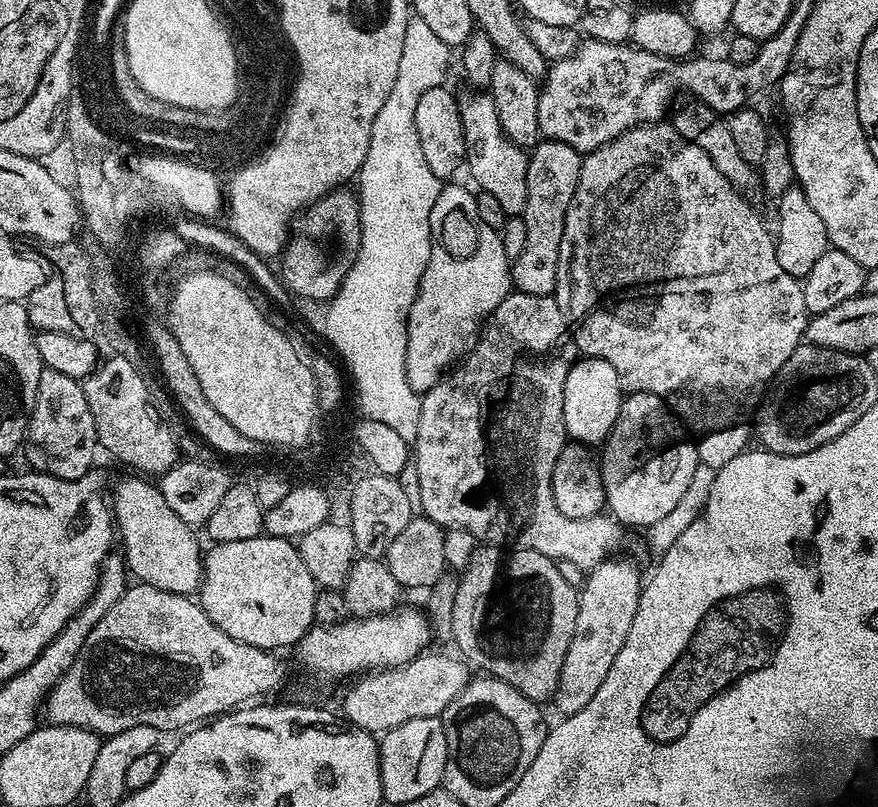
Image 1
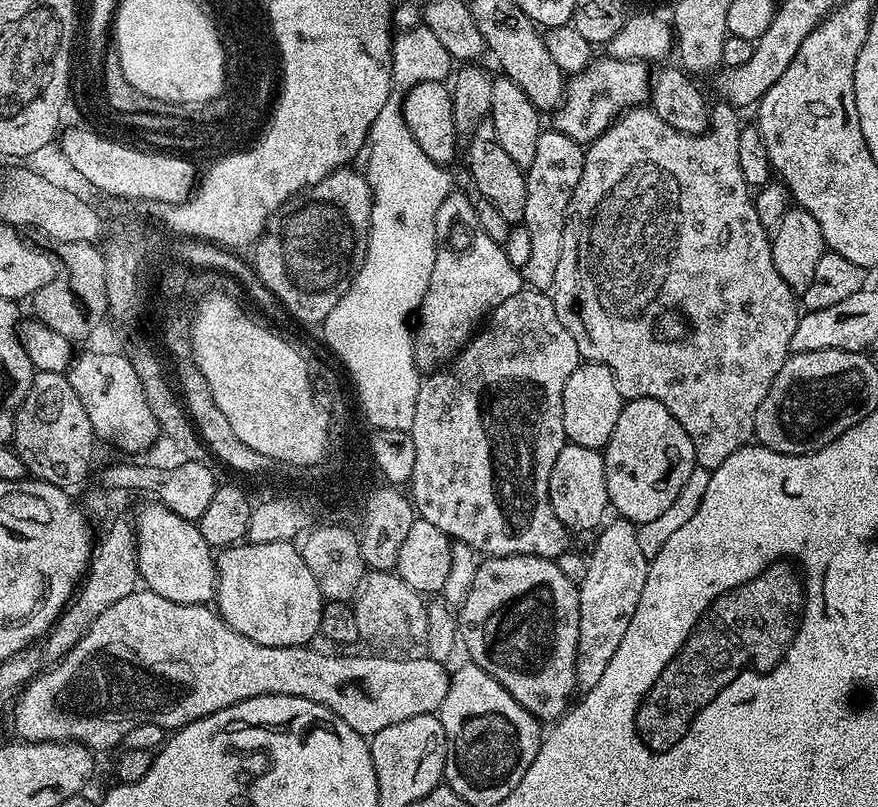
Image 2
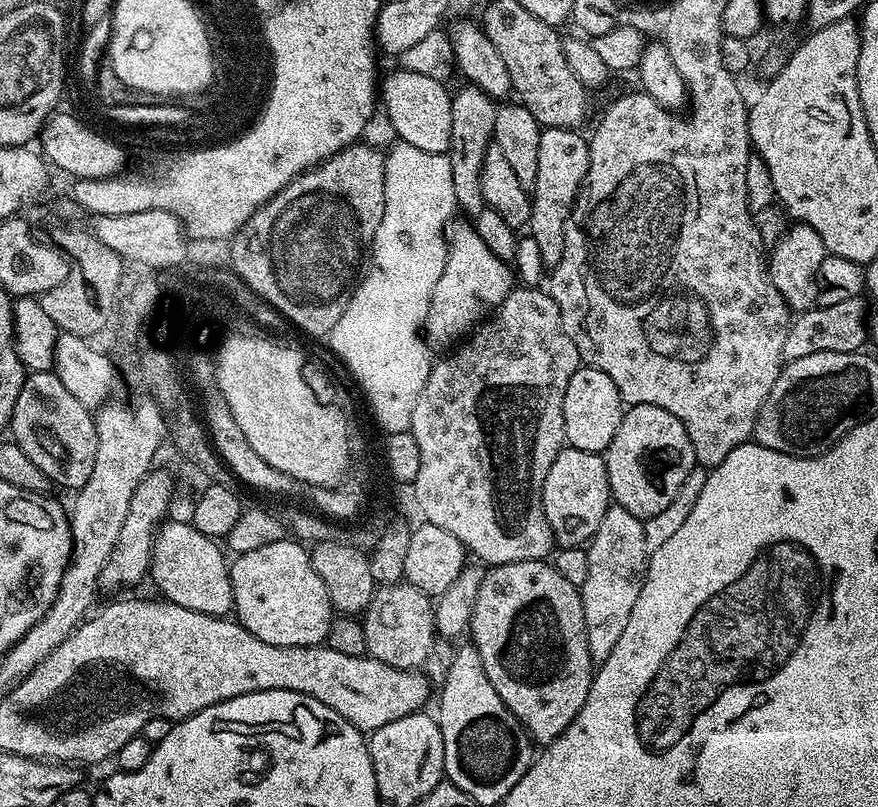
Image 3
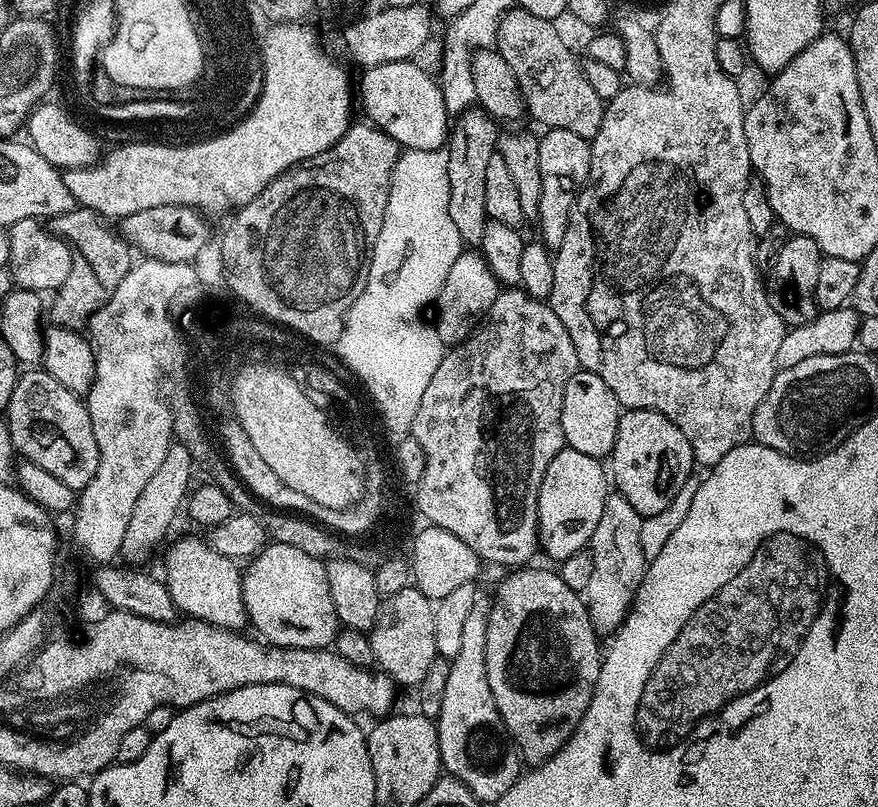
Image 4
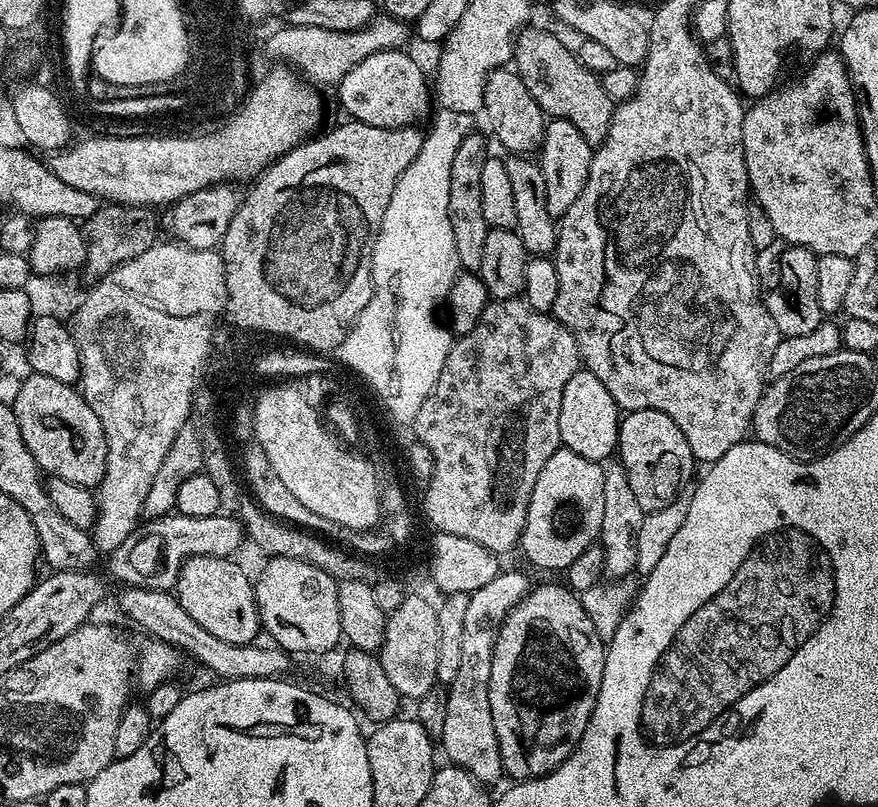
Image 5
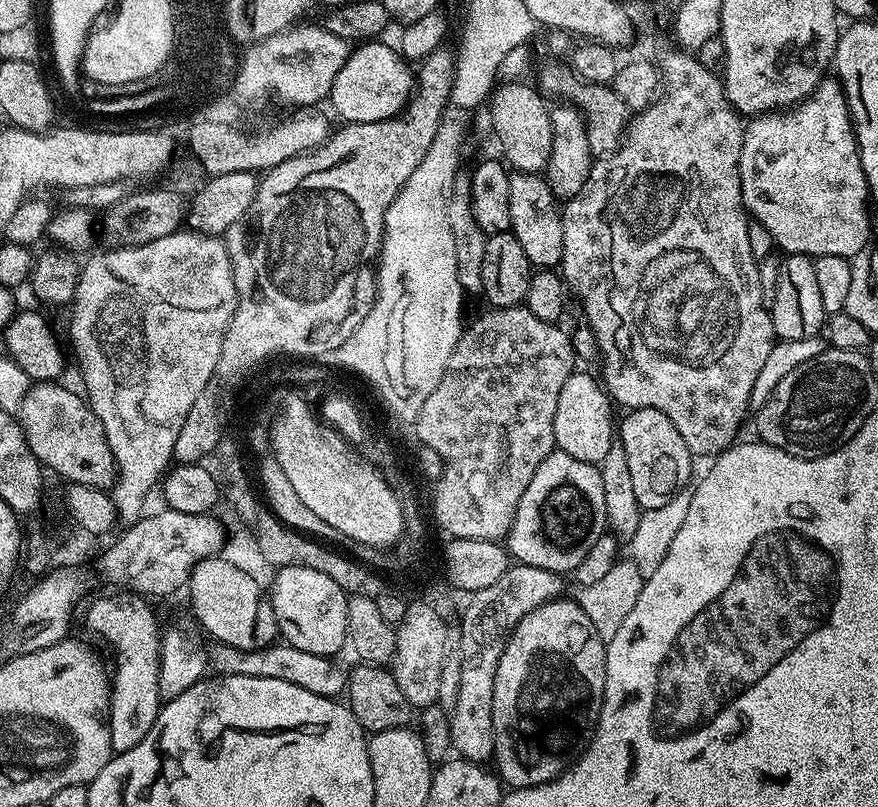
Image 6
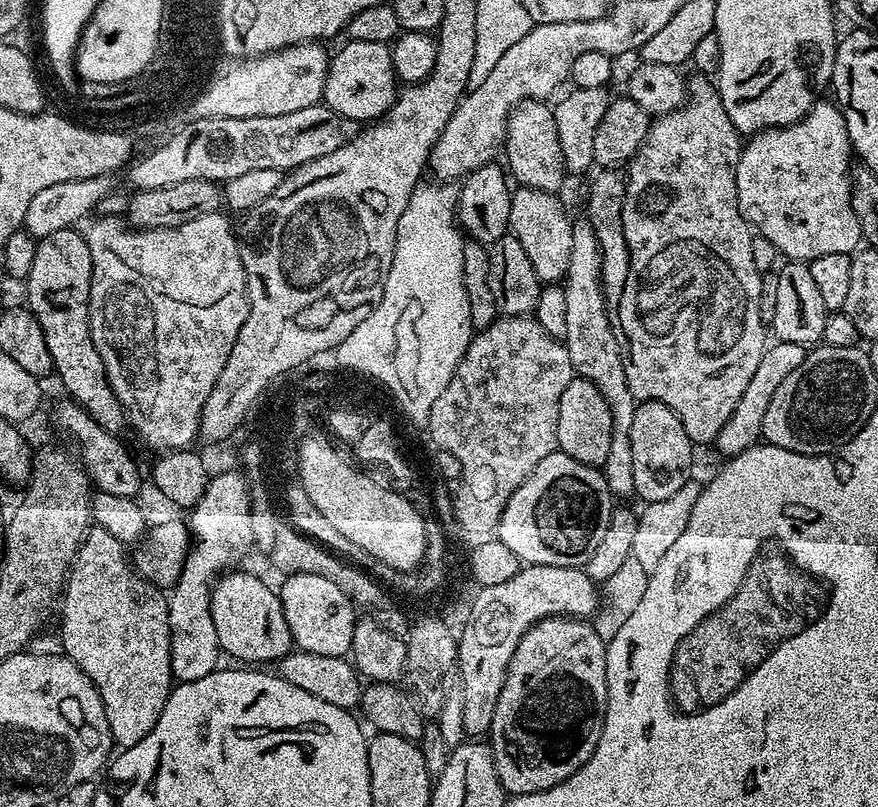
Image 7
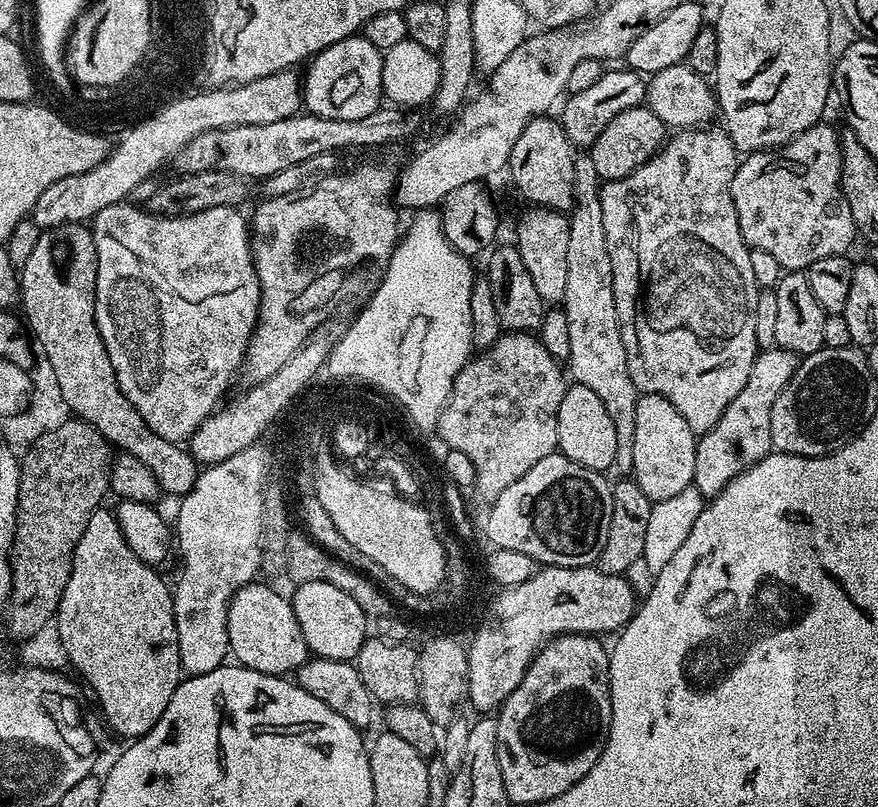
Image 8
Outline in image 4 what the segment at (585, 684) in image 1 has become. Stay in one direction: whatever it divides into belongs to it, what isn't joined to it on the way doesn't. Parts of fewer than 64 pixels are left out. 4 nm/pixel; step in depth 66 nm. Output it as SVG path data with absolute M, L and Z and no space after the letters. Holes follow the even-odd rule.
M609 491L606 506L602 506L602 518L592 535L590 551L594 558L594 571L590 573L590 586L586 593L586 603L590 622L596 635L611 637L620 629L628 616L632 600L644 581L646 561L642 554L642 518L630 502L618 491Z

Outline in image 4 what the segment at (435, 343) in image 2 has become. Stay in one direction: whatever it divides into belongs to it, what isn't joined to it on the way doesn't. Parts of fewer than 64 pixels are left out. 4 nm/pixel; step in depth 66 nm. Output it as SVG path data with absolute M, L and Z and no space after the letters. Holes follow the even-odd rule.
M461 251L454 266L450 266L450 274L446 274L446 282L434 304L434 309L436 308L434 327L440 341L445 346L455 346L467 336L471 336L477 325L487 316L494 298L501 290L501 285L496 283L490 266L479 251Z

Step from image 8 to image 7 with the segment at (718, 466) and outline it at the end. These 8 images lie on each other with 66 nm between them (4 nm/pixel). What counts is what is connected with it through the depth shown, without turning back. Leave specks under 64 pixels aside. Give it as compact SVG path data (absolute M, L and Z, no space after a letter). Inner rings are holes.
M772 342L765 347L762 362L758 362L758 370L754 370L754 378L750 378L742 398L738 398L738 406L734 406L734 414L730 414L730 422L722 426L714 442L714 448L717 448L724 458L731 458L737 456L739 452L745 452L761 439L766 406L770 406L770 398L774 398L774 390L782 386L782 378L786 378L790 370L798 370L798 366L802 366L805 355L805 345L794 342Z

